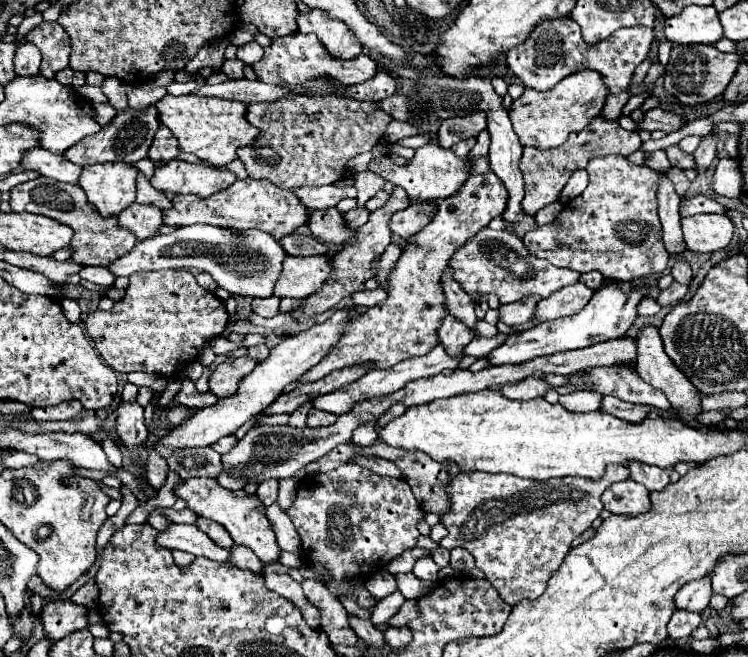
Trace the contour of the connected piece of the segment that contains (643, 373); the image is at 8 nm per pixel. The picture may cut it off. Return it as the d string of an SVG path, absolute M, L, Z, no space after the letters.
M645 324L639 332L637 332L637 360L635 360L635 370L639 372L639 376L651 384L653 388L657 390L663 390L671 402L671 406L677 410L677 414L681 416L681 420L685 424L691 424L691 426L697 426L697 422L693 422L693 416L697 416L701 412L701 398L699 398L699 392L697 388L677 370L677 366L671 362L671 358L663 352L663 342L661 342L661 336L659 336L659 330L657 326L653 324Z

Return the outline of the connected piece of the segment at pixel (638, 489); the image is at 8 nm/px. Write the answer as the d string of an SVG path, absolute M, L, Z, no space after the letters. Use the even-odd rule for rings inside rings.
M623 480L607 488L601 496L605 510L611 514L641 514L649 510L649 490L633 480Z

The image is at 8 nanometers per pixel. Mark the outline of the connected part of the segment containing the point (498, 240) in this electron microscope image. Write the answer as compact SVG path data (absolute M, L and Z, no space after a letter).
M485 228L473 240L469 240L453 258L449 260L449 266L453 268L453 278L461 282L463 290L477 296L477 294L487 294L493 292L499 296L501 304L517 302L529 294L537 294L541 298L551 296L553 292L579 282L581 274L569 268L557 268L545 260L533 258L519 236L507 234L505 230L491 230Z

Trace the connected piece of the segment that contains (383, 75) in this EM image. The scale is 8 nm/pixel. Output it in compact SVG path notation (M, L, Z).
M379 72L375 78L371 78L369 82L361 84L361 86L351 86L347 90L347 94L351 98L357 98L357 100L371 100L371 102L379 102L383 98L389 98L393 96L397 90L397 82L391 74L387 72Z

